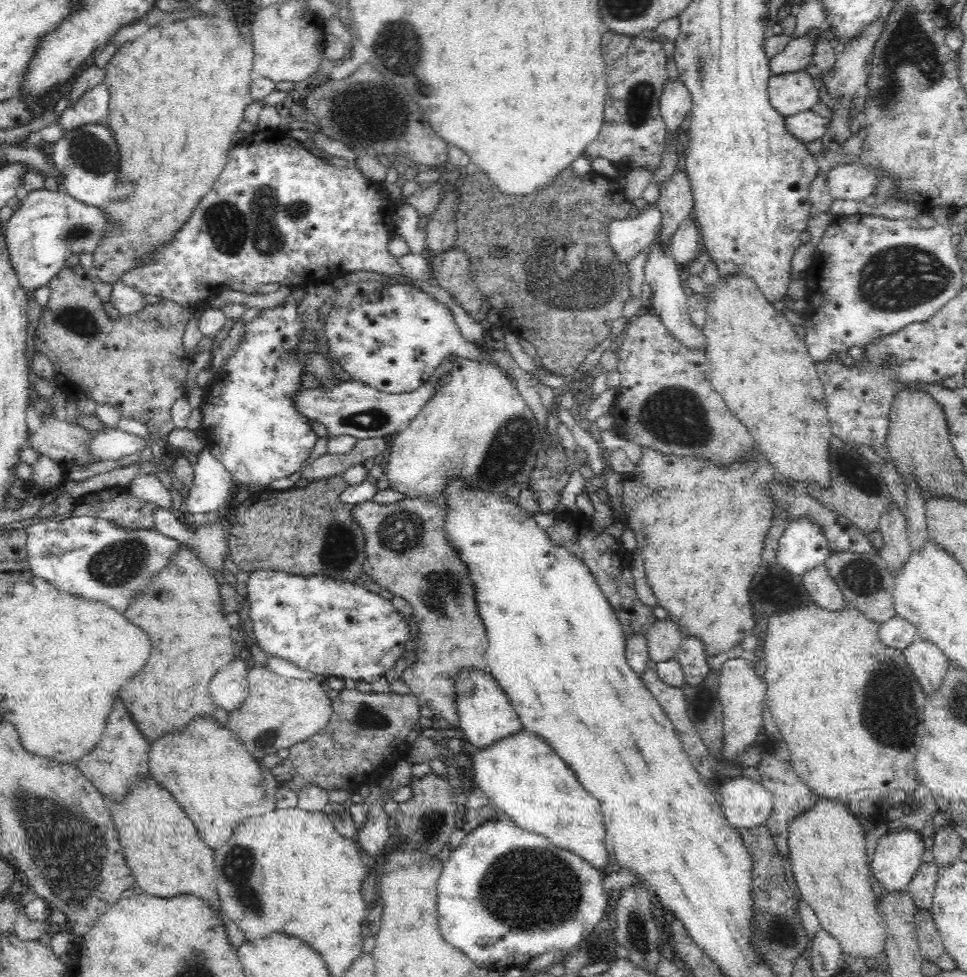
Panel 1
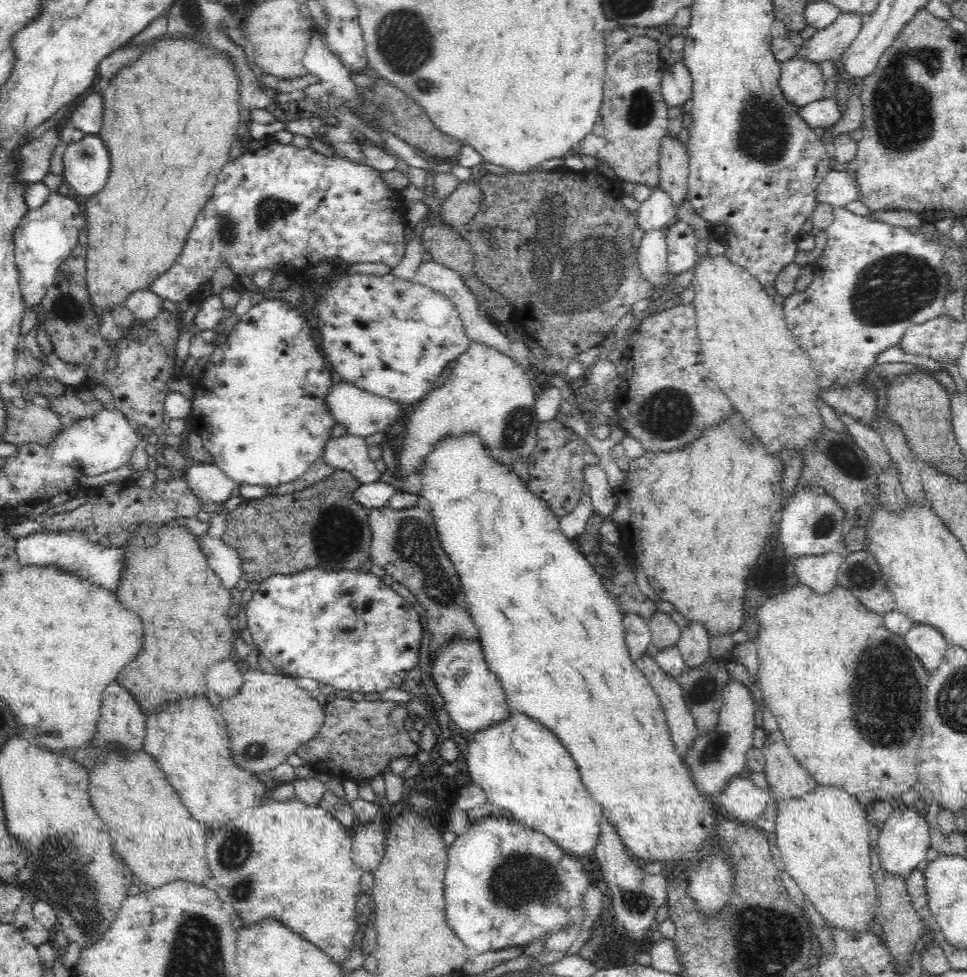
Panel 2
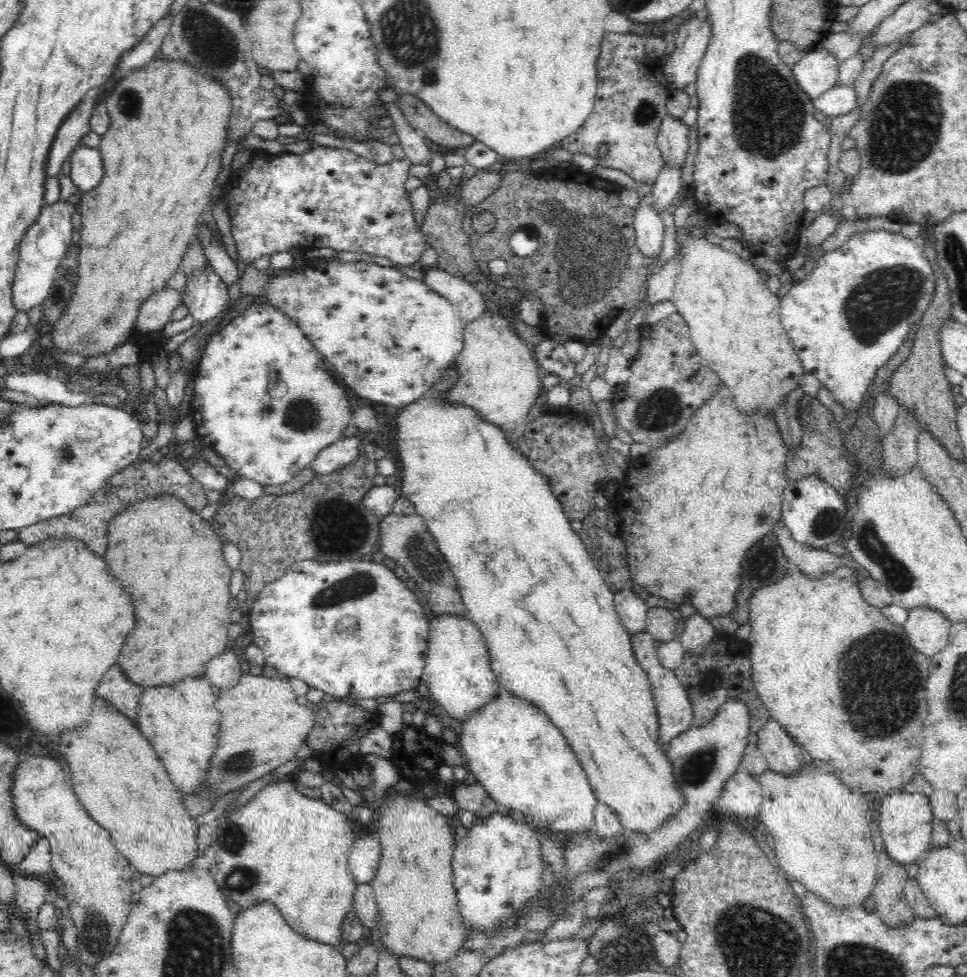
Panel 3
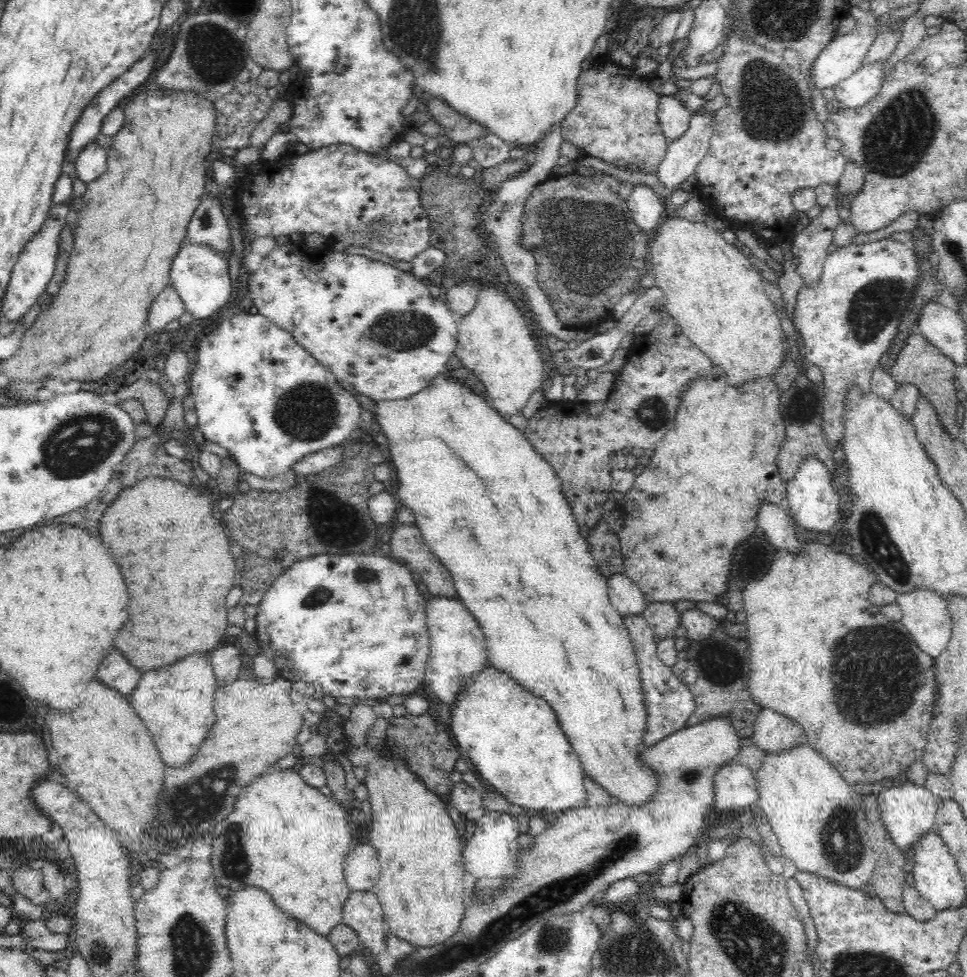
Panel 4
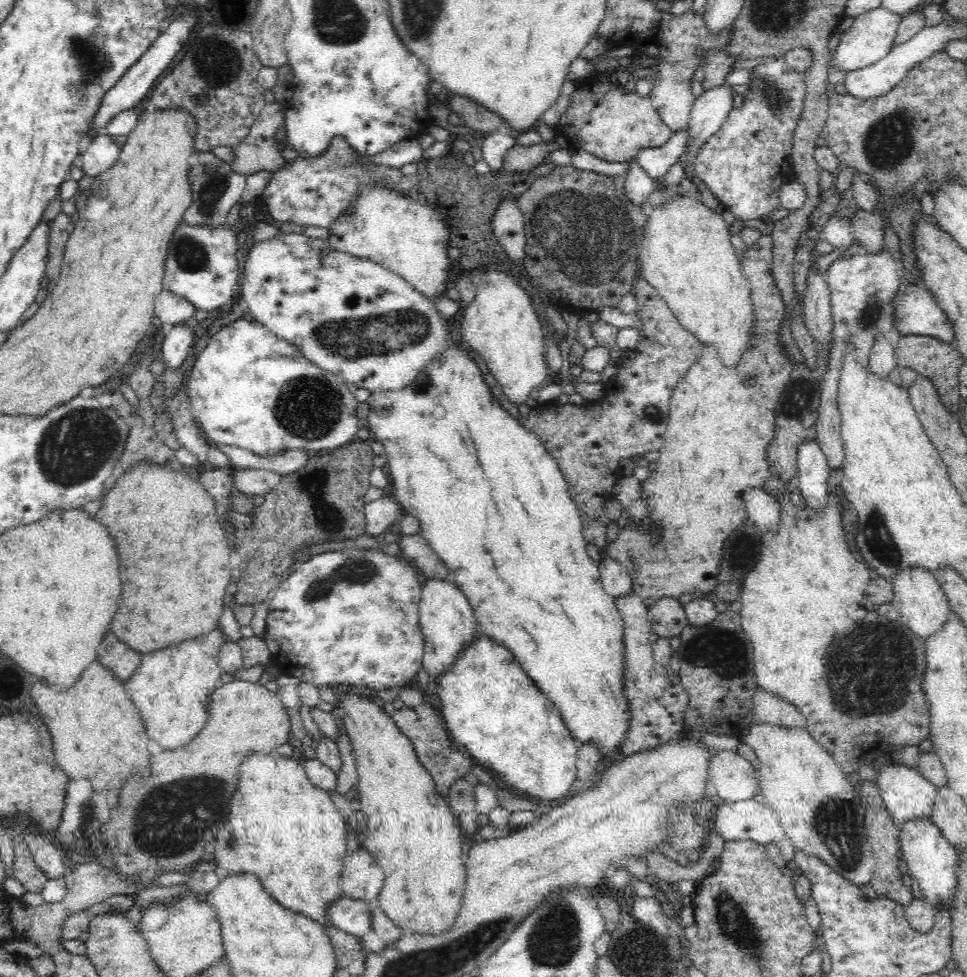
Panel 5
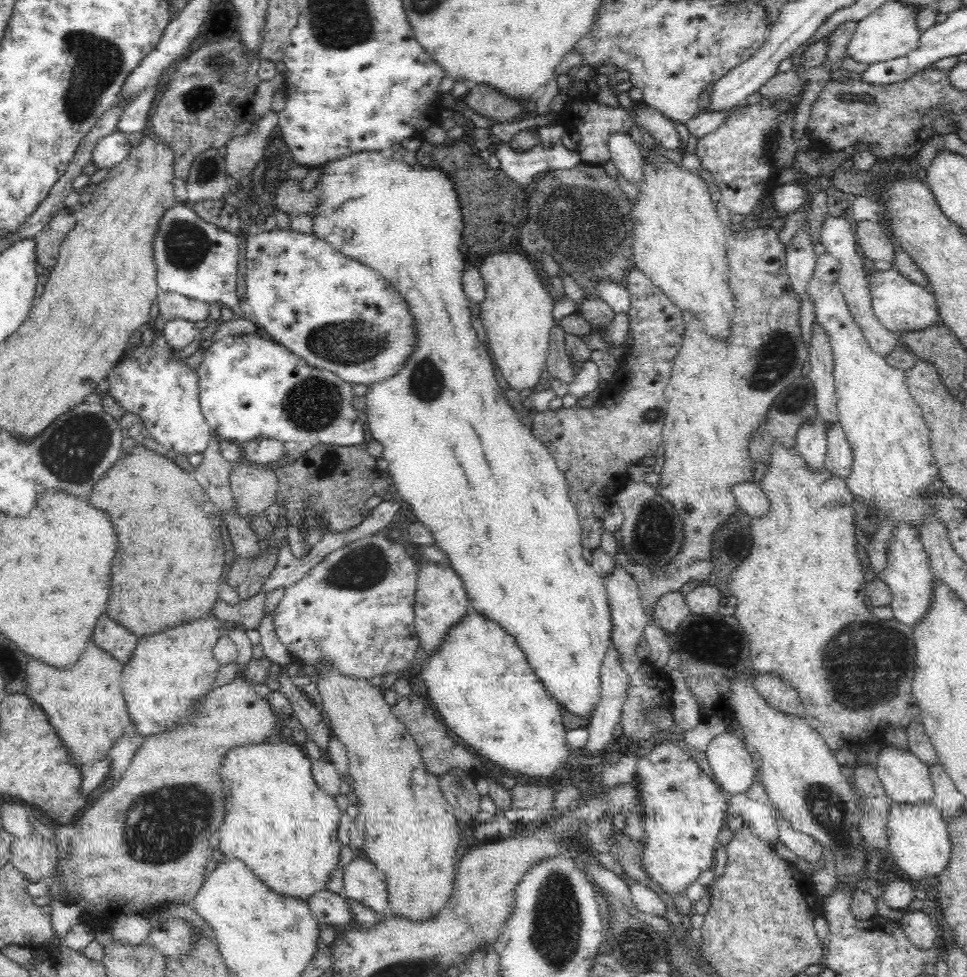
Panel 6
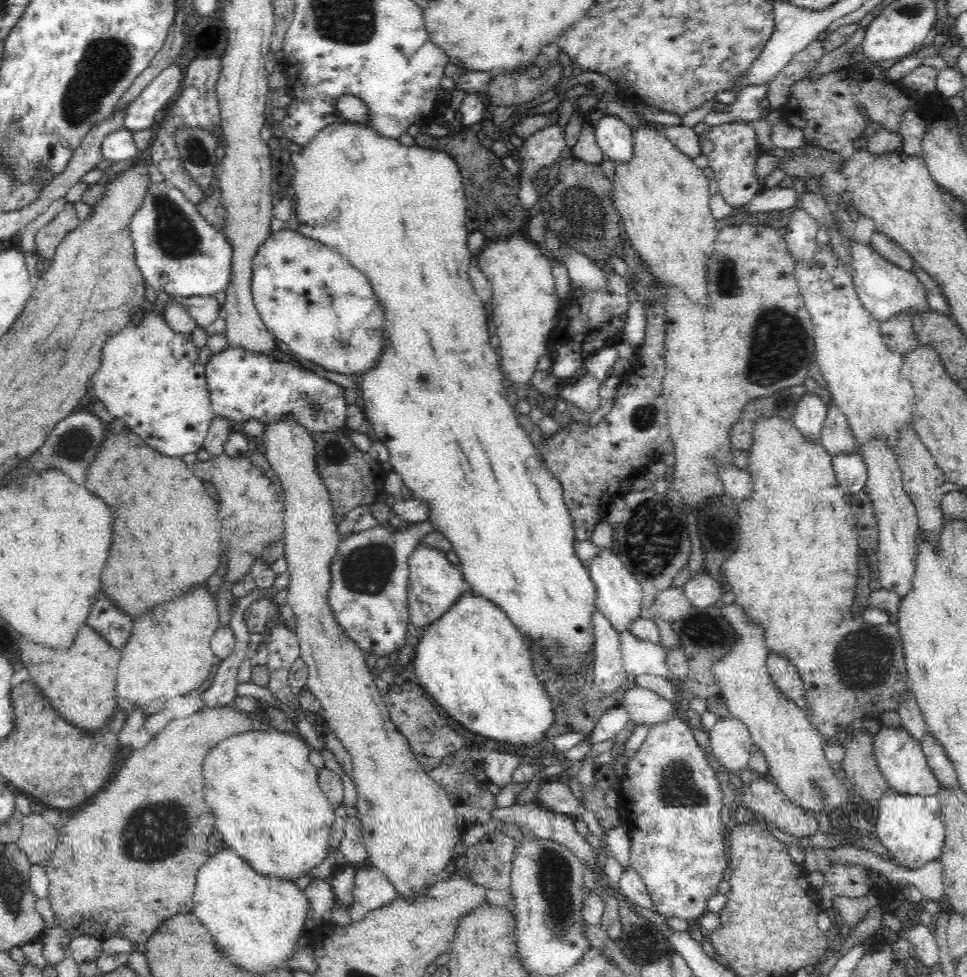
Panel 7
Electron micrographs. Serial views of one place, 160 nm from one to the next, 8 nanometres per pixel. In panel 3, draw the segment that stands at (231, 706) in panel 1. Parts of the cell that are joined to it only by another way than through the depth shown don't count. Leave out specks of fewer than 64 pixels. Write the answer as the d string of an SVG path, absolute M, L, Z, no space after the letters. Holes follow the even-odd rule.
M230 648L228 652L218 654L218 656L214 656L208 662L206 678L208 678L208 682L212 686L218 686L218 688L227 690L230 687L236 686L244 673L245 668L243 667L239 652Z

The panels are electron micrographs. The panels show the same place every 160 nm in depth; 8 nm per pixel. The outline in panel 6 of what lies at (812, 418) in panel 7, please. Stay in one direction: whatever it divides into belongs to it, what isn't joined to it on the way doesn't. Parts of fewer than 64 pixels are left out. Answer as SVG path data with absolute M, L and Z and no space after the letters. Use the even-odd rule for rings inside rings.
M818 418L804 424L798 430L795 444L796 452L806 461L812 471L821 471L825 468L825 454L827 453L825 424Z

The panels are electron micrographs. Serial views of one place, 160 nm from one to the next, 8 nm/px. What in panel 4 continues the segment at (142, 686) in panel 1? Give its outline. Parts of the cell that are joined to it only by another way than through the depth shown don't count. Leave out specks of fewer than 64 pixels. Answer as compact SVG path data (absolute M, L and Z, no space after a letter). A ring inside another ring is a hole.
M149 476L145 479L116 497L105 509L99 522L102 542L110 548L112 558L118 562L130 592L130 620L122 626L114 642L118 652L122 652L122 656L140 672L170 666L190 654L210 652L222 640L228 639L226 594L234 586L232 580L235 575L235 558L230 553L231 542L222 527L218 512L212 509L208 491L198 485L187 488L168 478L165 480ZM156 638L158 642L162 640L162 648L152 646ZM176 644L178 656L174 656Z

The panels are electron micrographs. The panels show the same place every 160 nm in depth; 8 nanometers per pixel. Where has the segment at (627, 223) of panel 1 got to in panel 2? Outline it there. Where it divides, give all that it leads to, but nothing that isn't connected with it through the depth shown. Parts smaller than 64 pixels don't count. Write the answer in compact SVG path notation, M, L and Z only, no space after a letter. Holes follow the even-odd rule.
M658 187L655 188L650 198L641 202L637 212L635 224L644 235L653 230L665 231L668 225L677 218L672 197Z

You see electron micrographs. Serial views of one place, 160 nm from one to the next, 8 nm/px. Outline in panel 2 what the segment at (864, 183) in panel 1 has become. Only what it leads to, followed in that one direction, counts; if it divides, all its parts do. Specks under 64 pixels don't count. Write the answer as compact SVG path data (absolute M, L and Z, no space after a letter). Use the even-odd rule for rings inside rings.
M832 170L826 174L816 189L817 202L828 202L834 208L844 207L858 196L857 178L854 173Z

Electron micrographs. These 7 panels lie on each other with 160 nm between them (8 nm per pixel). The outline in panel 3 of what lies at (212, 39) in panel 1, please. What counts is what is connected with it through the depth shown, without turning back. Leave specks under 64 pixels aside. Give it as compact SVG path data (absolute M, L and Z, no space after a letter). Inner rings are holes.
M155 57L148 64L125 75L124 80L116 82L106 97L106 113L110 119L109 127L102 136L98 150L101 152L104 162L104 176L98 186L95 186L89 193L84 193L78 201L78 212L81 215L81 241L78 244L80 249L79 266L77 272L78 280L68 306L64 309L62 316L58 319L55 327L51 330L49 340L45 335L40 335L39 340L46 346L52 347L55 354L58 352L68 352L68 354L80 354L82 359L98 357L116 349L122 342L128 340L128 333L136 324L136 314L140 304L154 292L158 292L166 287L166 282L181 263L185 256L188 244L196 237L199 224L198 218L206 210L211 201L212 190L215 188L215 180L218 173L222 171L222 152L228 143L227 130L229 126L229 116L231 115L231 96L229 90L215 78L204 76L204 72L199 72L187 62L172 62L166 58Z

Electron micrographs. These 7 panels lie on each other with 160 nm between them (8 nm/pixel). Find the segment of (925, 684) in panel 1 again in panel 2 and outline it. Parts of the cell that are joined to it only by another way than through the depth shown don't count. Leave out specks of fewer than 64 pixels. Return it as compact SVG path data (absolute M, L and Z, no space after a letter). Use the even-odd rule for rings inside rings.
M915 625L904 639L910 651L926 669L928 676L942 664L947 644L940 631L932 626Z

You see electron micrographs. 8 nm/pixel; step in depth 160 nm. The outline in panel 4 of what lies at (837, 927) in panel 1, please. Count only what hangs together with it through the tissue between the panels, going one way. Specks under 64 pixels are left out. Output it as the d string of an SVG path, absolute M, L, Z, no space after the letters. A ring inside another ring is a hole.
M809 745L797 746L780 754L764 754L762 761L762 766L753 773L759 794L756 803L766 814L766 820L778 839L782 860L792 862L803 874L824 877L852 890L865 890L877 868L878 856L868 838L868 826L860 806L862 798L854 792L853 786L848 785L824 755Z

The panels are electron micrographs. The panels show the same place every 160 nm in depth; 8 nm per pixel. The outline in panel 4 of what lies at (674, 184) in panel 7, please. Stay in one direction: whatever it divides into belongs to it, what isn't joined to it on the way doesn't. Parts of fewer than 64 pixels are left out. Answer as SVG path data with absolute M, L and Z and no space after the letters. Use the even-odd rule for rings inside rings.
M668 212L649 241L650 268L655 274L655 284L667 296L666 312L678 321L689 341L710 358L712 365L723 370L729 386L738 390L756 380L774 380L778 369L784 366L784 360L788 358L788 345L776 307L765 293L759 270L735 245L722 239L721 228L714 221L691 223Z

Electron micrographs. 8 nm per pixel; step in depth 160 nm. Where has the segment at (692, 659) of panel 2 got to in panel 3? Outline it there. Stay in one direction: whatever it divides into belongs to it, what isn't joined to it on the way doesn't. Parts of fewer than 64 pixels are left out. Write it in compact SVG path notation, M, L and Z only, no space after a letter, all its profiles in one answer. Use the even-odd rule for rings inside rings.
M698 613L685 618L684 632L678 637L688 655L702 654L718 634L710 620Z

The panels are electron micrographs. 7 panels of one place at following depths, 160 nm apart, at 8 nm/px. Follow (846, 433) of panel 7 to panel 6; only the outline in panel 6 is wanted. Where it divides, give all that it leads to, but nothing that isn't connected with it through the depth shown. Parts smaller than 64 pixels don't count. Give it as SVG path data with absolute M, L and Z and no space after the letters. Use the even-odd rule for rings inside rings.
M814 320L807 354L812 368L810 381L814 384L815 405L819 422L832 425L839 421L833 378L834 356L829 334Z

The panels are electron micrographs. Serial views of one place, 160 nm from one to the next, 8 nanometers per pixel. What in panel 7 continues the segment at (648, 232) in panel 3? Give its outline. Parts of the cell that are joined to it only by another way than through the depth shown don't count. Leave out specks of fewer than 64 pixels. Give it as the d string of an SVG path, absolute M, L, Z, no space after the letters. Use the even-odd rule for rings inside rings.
M603 116L595 125L595 135L598 147L602 149L609 160L616 164L627 163L634 154L632 129L614 116Z

